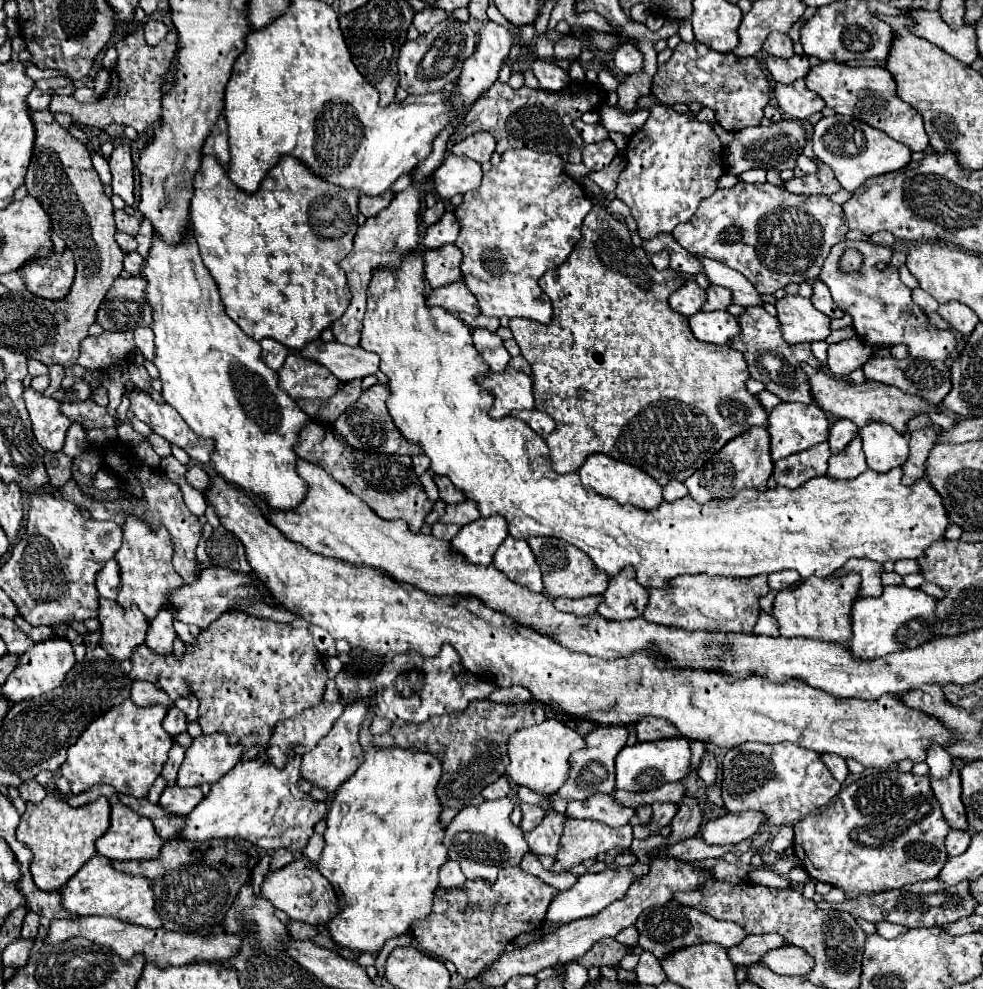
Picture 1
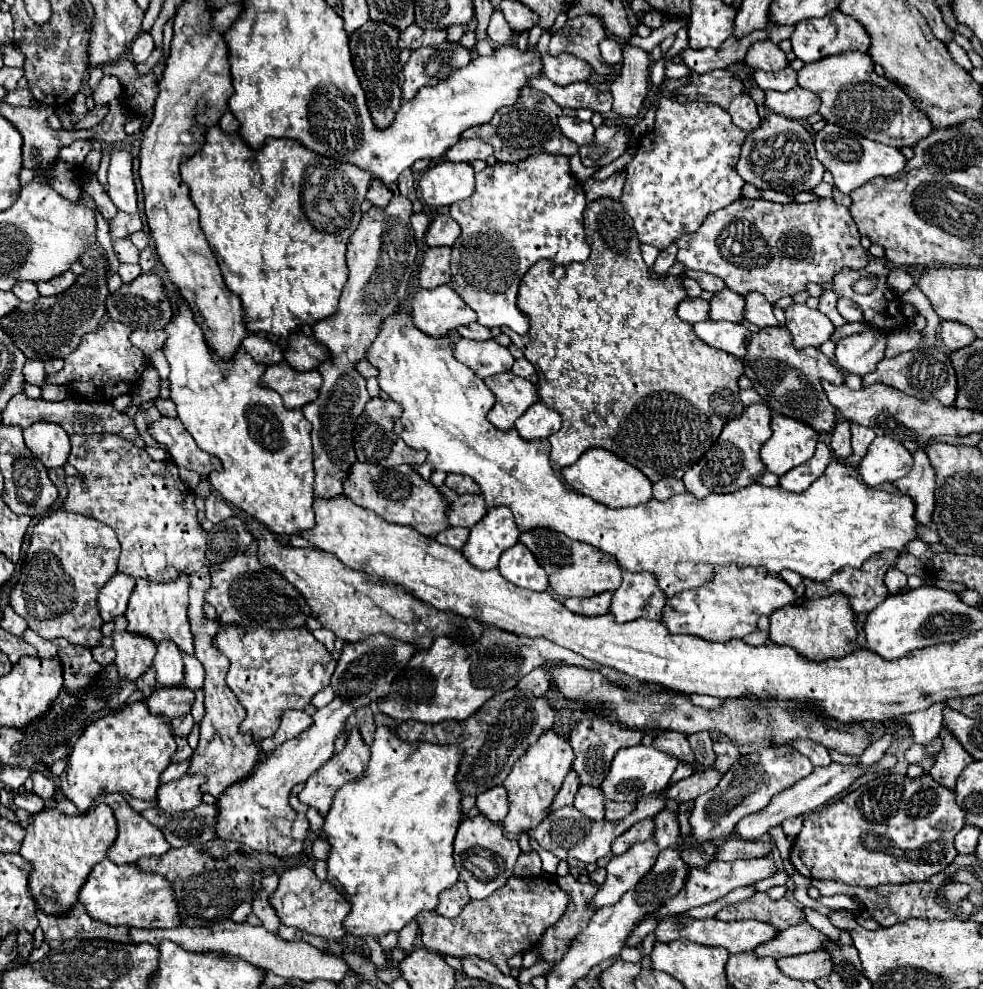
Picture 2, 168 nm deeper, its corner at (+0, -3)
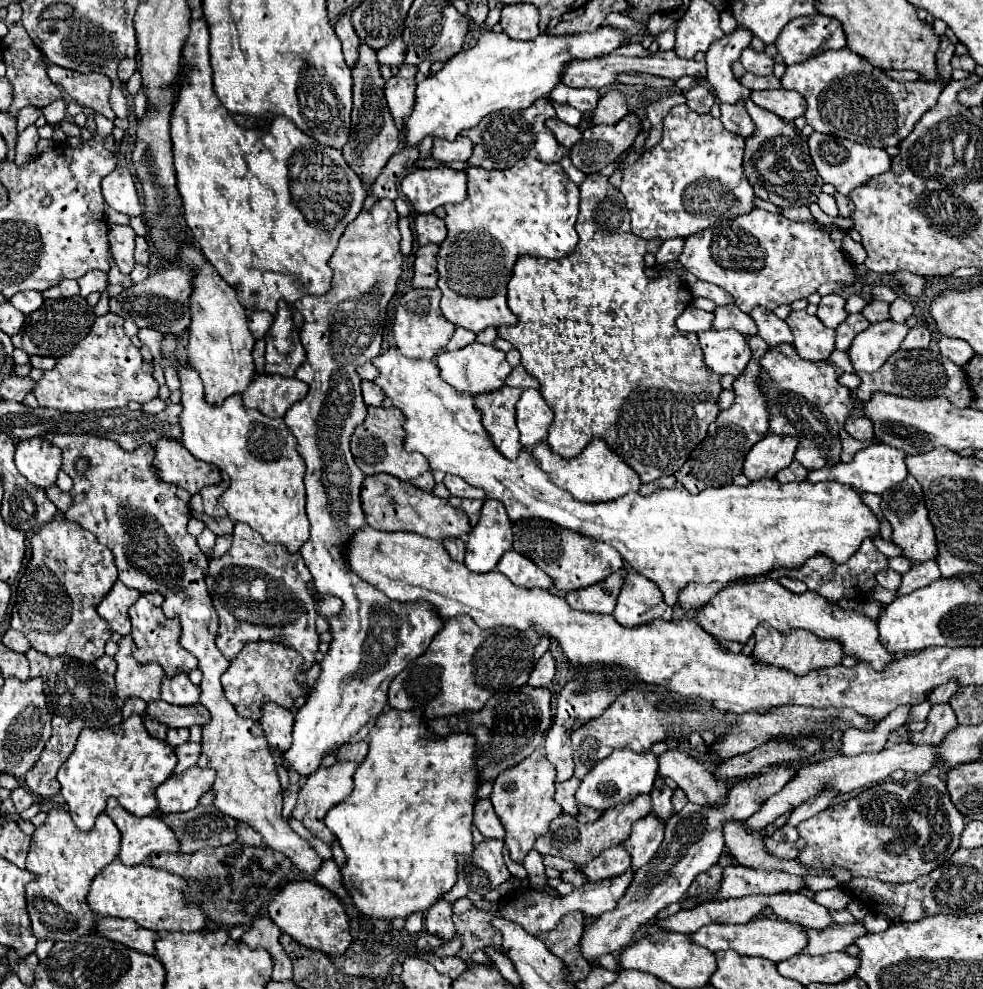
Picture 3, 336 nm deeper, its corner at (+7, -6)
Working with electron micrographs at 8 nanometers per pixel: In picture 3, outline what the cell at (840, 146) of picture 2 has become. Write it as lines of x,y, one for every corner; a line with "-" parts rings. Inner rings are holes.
814,132
808,138
808,146
810,146
810,156
814,160
818,174
824,178
824,182
832,184
840,194
850,194
854,188
866,184
870,178
890,170
890,156
886,154
884,148
874,148
874,146
858,144
852,140
818,134
818,132

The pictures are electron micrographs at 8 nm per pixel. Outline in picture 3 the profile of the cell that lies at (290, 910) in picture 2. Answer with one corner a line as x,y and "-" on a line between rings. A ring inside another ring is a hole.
302,880
302,882
286,884
272,898
272,902
268,906
268,914
270,914
272,922
280,928
282,934
288,934
302,946
320,950
328,956
340,956
352,944
350,920
348,920
344,904
328,888
324,888
316,882

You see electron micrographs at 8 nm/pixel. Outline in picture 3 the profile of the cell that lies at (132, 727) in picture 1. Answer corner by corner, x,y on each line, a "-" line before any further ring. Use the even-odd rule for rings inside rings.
134,714
112,730
86,728
86,732
82,732
76,742
74,752
68,756
64,766
58,770
58,782
62,786
62,796
68,802
74,824
80,830
92,830
96,818
106,810
106,802
110,796
116,798
134,816
150,816
152,812
156,812
158,800
156,800
154,792
174,772
174,764
176,764
174,748
168,748
166,742
152,738
144,728
142,718
138,714

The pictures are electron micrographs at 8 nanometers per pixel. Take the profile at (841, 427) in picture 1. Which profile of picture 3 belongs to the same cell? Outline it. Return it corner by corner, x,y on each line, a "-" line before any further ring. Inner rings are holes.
842,430
840,436
842,436
842,462
854,460
858,450
862,450
862,448
866,448
866,446
870,446
874,442
874,440
864,440
864,442
862,440
854,440
846,430

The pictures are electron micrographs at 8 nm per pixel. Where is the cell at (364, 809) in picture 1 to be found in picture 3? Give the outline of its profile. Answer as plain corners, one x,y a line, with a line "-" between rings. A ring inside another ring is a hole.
386,708
374,728
370,730
370,750
366,754
366,760
356,768
356,774
354,774
354,790
352,794
336,804
328,816
326,816
326,826
334,832
334,836
338,838
342,850
346,852
348,856
348,862
346,866
342,868
342,878
344,878
344,886
348,888
348,892
352,894
352,900
358,908
358,912
370,916
370,918
406,918
408,914
412,912
418,912
418,910
428,910
444,892
448,892
454,882
456,882
456,854
470,854
474,850
474,844
472,844
472,816
474,816
474,806
478,802
478,772
474,772
474,738
470,736
470,732
458,732
458,734
450,734
446,738
436,738
436,736
428,736
432,734
428,730
428,720
422,716
422,712
398,712
394,708

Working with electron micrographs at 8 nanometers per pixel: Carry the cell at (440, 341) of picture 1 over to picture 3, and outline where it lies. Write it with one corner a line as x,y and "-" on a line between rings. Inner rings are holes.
388,348
384,354
376,356
374,366
380,370
380,376
374,380
396,408
406,416
404,446
408,452
420,452
428,458
432,470
442,470
446,474
456,474
474,488
482,488
488,498
500,500
506,506
510,520
520,518
546,518
556,524
582,532
600,542
614,546
628,568
650,578
664,594
668,606
678,604
678,592
688,582
728,582
738,578
762,576
774,568
796,568
816,554
824,554
834,562
846,562
862,544
864,538
874,536
880,528
874,512
860,500
858,492
846,484
838,482
790,482
778,484
776,480
756,480
748,486
728,484
722,488
706,488
698,494
690,494
686,488
658,490
650,496
640,496
638,492
626,494
618,500
606,504
586,504
574,500
570,492
558,488
546,472
538,468
532,454
522,450
518,460
504,458
492,444
488,432
480,422
480,412
474,408
474,398
468,394
456,392
450,384
440,378
440,370
432,360
412,360
398,352
398,348

